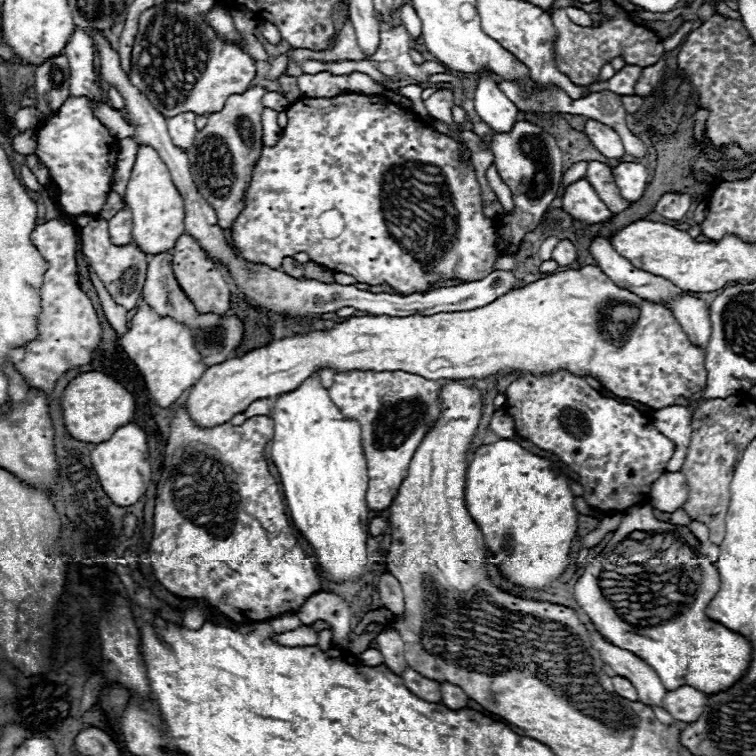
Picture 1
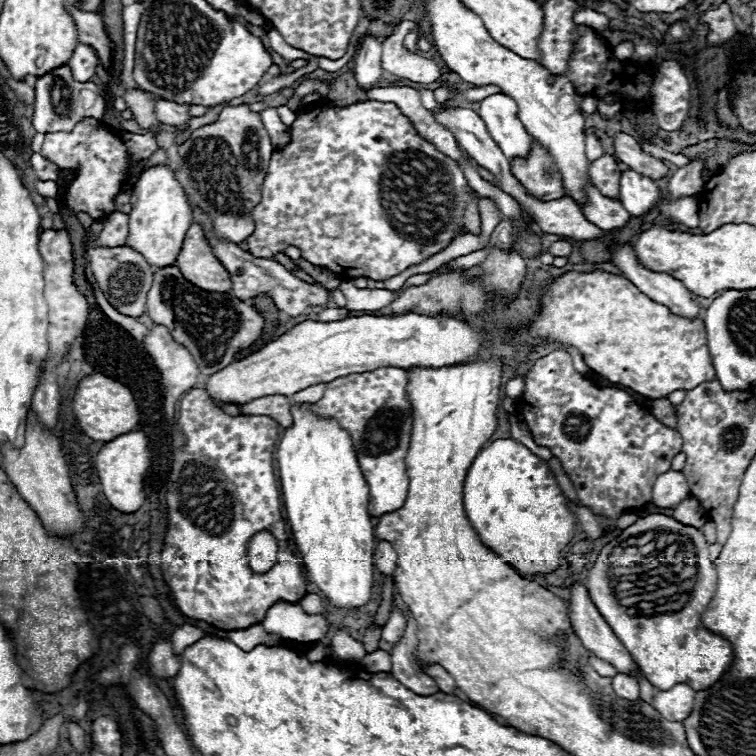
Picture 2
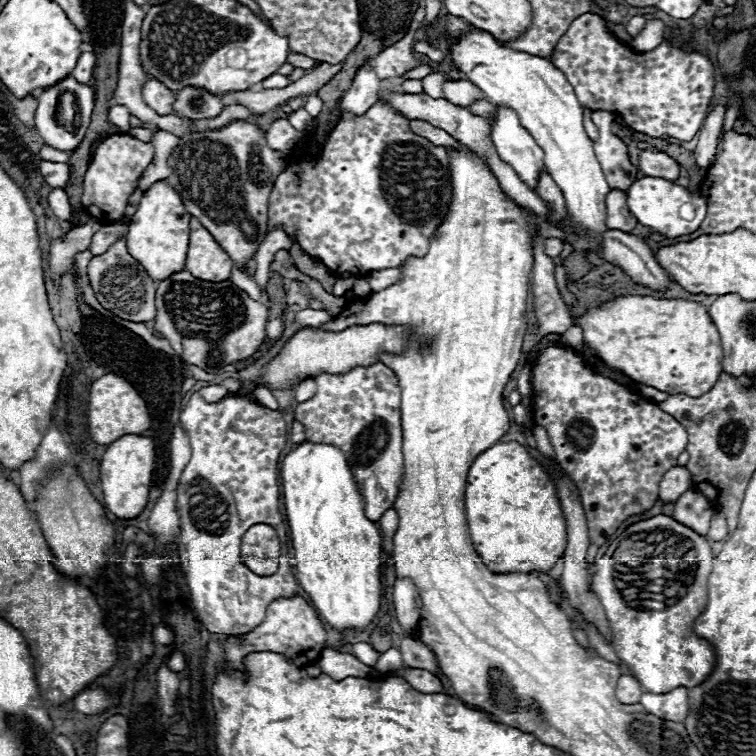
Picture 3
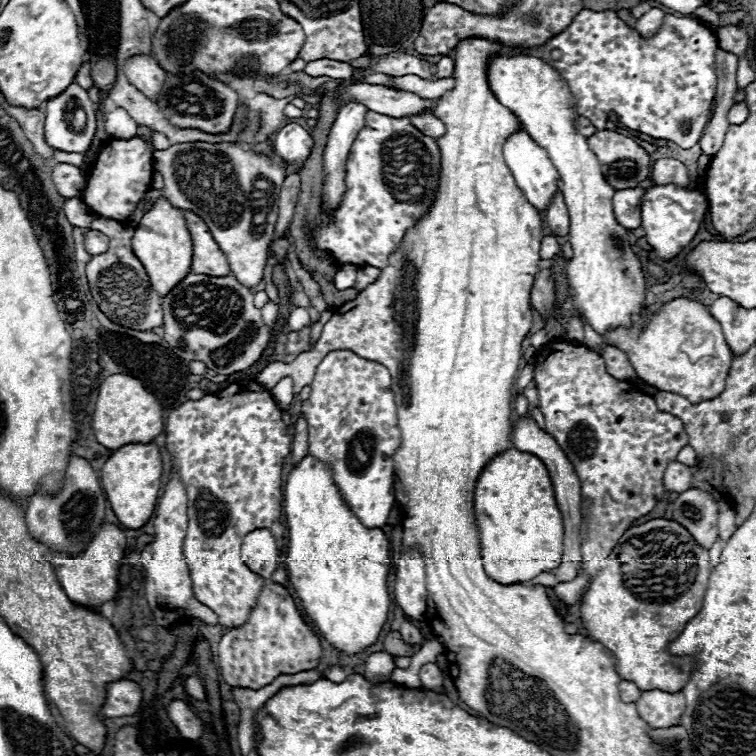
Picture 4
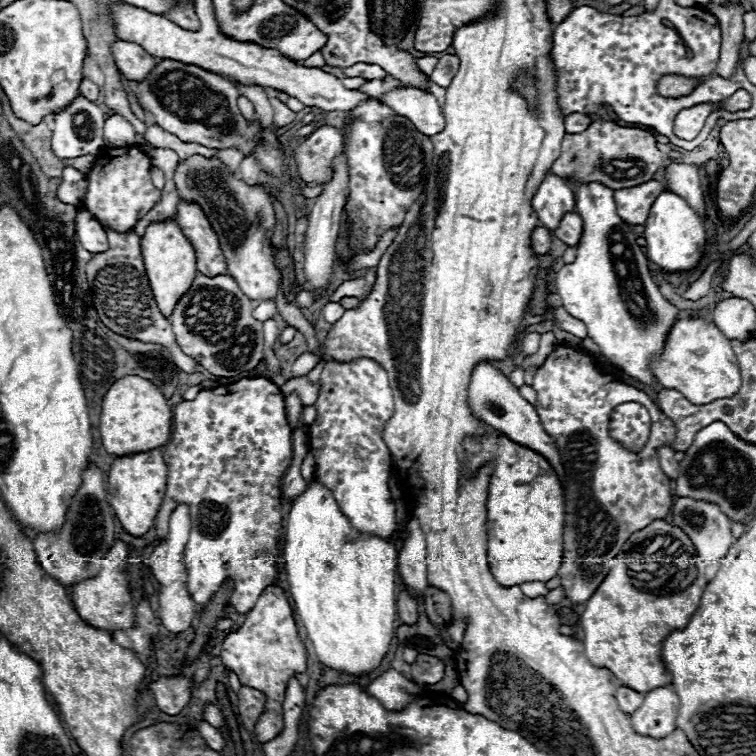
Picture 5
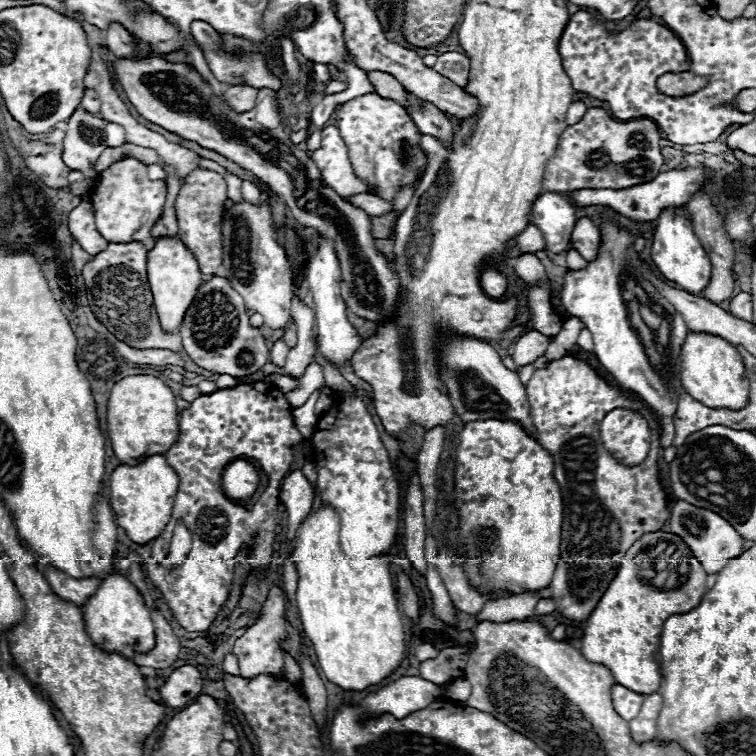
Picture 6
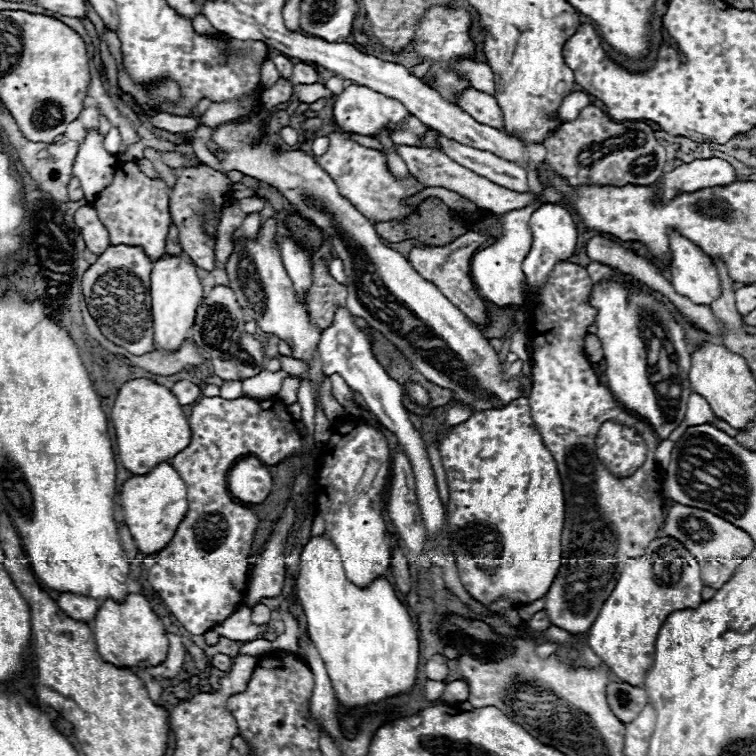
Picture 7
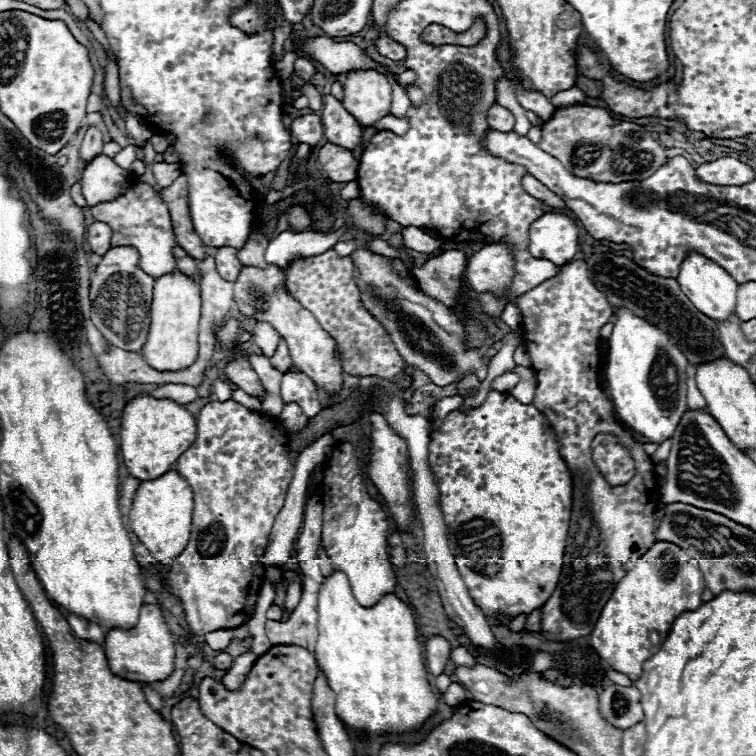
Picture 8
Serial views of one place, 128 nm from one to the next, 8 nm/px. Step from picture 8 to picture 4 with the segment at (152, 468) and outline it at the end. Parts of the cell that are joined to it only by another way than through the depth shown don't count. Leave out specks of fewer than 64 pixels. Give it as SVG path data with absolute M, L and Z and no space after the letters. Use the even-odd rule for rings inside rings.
M112 374L100 384L96 408L92 414L92 430L98 444L110 450L116 450L130 442L146 444L162 432L162 426L162 408L140 380L126 374Z

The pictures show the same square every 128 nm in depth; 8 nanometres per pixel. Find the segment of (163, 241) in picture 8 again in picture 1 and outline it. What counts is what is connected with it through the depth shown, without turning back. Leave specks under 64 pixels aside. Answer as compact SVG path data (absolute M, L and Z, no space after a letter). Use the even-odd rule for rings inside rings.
M70 96L54 116L50 116L38 134L40 162L48 168L50 178L58 186L58 200L64 212L78 214L98 214L108 198L112 174L118 158L118 140L108 132L108 128L94 116L92 104L84 96Z

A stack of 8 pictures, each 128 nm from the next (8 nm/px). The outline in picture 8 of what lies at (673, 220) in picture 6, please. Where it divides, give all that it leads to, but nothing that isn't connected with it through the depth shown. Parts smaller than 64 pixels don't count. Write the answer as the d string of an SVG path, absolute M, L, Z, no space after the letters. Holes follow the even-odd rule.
M698 252L686 254L684 262L680 264L676 282L680 284L680 290L688 296L688 300L692 300L692 304L712 320L726 320L736 310L738 284L732 280L732 276L722 266L718 266L716 262L708 260L706 256Z

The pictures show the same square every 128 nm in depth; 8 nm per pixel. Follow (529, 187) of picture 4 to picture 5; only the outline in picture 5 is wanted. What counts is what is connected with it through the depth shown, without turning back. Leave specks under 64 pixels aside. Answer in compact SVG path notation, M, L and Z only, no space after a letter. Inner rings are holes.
M546 172L542 184L532 196L532 208L536 210L540 224L554 232L562 214L574 210L574 194L568 182L552 172Z

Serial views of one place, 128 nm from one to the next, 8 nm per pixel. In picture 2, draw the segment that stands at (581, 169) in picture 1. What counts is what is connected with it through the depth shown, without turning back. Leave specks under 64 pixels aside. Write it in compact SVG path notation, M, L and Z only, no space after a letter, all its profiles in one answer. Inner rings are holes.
M594 134L586 136L586 156L588 156L590 162L594 162L596 158L602 156L602 144L600 144L600 140Z

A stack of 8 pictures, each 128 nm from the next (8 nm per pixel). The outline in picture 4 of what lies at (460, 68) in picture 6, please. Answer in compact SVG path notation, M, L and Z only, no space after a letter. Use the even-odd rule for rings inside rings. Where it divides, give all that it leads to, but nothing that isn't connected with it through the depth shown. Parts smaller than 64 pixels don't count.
M442 56L442 58L440 58L440 62L436 64L436 68L438 68L438 72L436 72L436 78L448 78L448 76L452 76L454 62L452 62L452 58L448 58L448 56Z

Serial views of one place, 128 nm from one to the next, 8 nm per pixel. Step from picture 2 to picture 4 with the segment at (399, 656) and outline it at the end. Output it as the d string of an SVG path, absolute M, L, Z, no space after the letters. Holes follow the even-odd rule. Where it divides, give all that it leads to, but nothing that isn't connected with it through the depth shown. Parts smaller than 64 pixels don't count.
M426 664L420 668L420 682L422 688L432 690L432 692L440 692L442 684L444 684L444 676L442 670L436 664Z

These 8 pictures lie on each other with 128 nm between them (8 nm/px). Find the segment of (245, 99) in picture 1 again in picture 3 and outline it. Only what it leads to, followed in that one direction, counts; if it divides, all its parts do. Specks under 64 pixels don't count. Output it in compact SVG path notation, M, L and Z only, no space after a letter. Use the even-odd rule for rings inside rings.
M234 120L220 130L184 134L168 158L172 174L168 184L180 194L186 210L214 236L232 262L248 262L266 234L268 196L280 170L286 168L282 152L268 148L266 132L246 120Z

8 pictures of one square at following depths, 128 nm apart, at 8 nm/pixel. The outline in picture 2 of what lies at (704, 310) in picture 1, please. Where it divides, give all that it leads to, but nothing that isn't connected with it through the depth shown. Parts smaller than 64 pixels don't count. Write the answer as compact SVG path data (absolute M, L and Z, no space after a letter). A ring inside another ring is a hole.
M630 244L618 246L614 250L612 262L624 272L624 278L630 280L640 292L644 292L650 300L656 300L658 304L664 304L670 308L672 314L684 316L684 318L698 318L700 306L692 300L692 294L680 284L676 278L668 274L658 274L642 268L634 256L634 250Z

